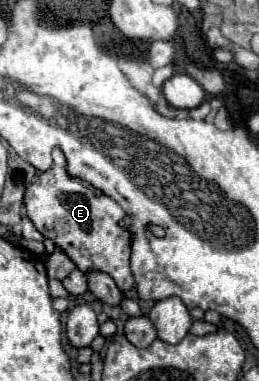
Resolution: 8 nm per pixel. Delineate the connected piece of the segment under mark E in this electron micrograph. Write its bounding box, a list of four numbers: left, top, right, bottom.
[25,148,135,292]

